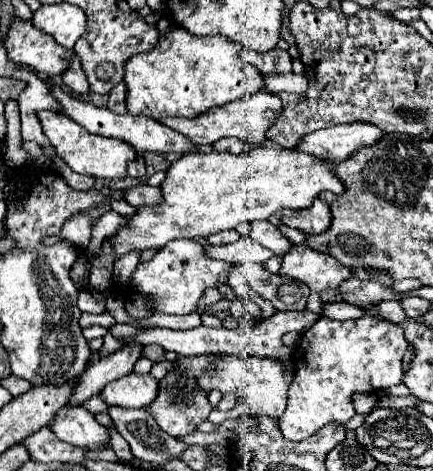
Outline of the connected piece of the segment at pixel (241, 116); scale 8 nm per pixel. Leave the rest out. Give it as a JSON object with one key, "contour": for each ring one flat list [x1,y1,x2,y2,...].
{"contour":[[259,91,259,93,243,97,241,101,233,101,229,105,223,105,221,109,211,109,209,113,201,113,201,117,193,117,193,119,169,117,161,123,175,129,181,135,185,135,195,145,213,145,215,141,219,141,223,137,237,137,237,139,241,139,249,145,263,145,265,131,275,121,281,107,283,107,283,101,279,97,275,97,271,93,265,93,265,91]]}

